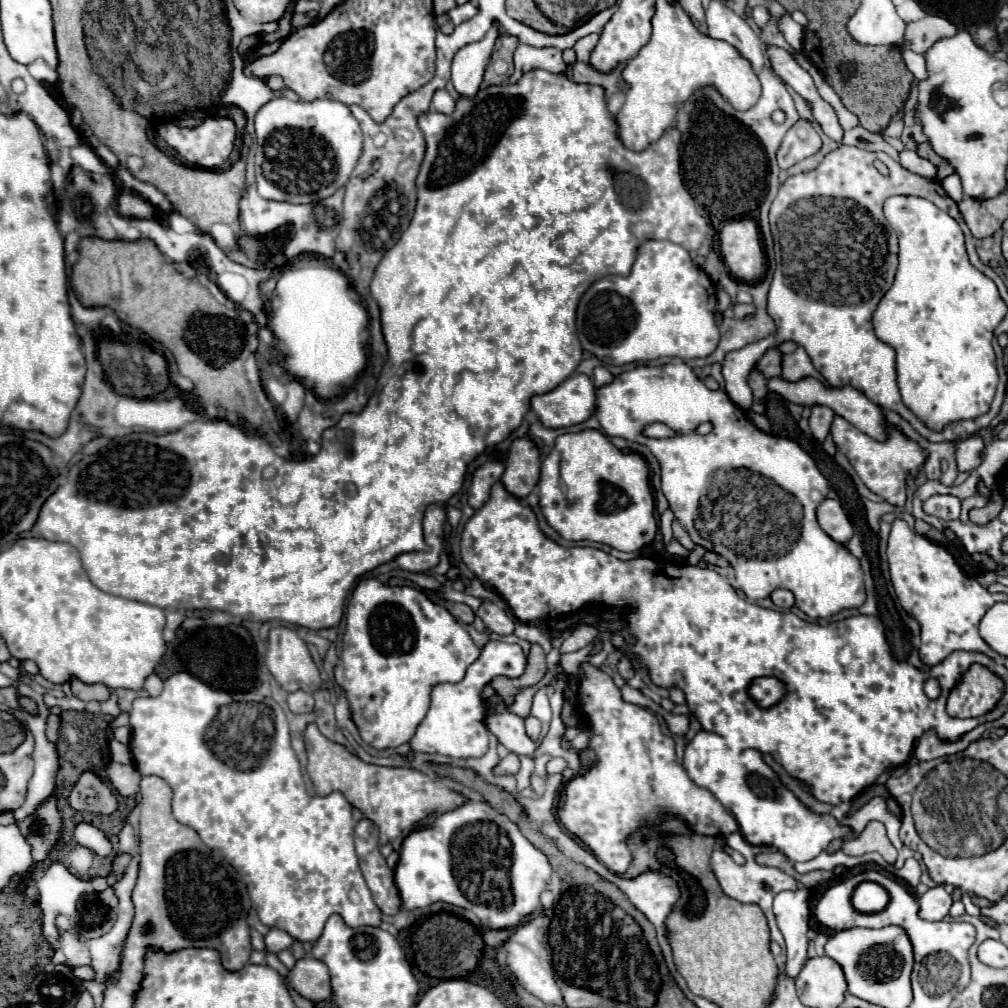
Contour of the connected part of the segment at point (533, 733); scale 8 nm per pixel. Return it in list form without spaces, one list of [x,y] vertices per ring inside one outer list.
[[[528,716],[528,718],[526,718],[526,734],[528,734],[532,740],[538,740],[538,738],[540,738],[540,730],[542,730],[540,720],[534,718],[534,716]]]

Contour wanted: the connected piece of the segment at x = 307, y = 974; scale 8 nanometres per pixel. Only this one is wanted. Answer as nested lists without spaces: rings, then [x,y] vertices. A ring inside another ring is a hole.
[[[306,956],[306,958],[296,960],[294,968],[288,974],[288,982],[300,996],[304,996],[312,1002],[332,998],[328,968],[326,968],[326,964],[322,964],[316,958]]]

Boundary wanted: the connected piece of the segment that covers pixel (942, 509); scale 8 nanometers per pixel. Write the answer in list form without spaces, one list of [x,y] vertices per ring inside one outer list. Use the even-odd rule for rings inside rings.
[[[932,496],[924,502],[922,510],[926,514],[938,516],[938,518],[958,518],[960,498],[956,498],[956,496]]]

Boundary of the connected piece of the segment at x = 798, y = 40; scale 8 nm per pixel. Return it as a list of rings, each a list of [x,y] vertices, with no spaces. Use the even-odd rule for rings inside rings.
[[[784,14],[778,18],[778,28],[782,32],[782,36],[786,38],[786,42],[796,50],[800,52],[802,50],[802,36],[804,36],[804,27],[794,22],[790,18],[790,14]]]

